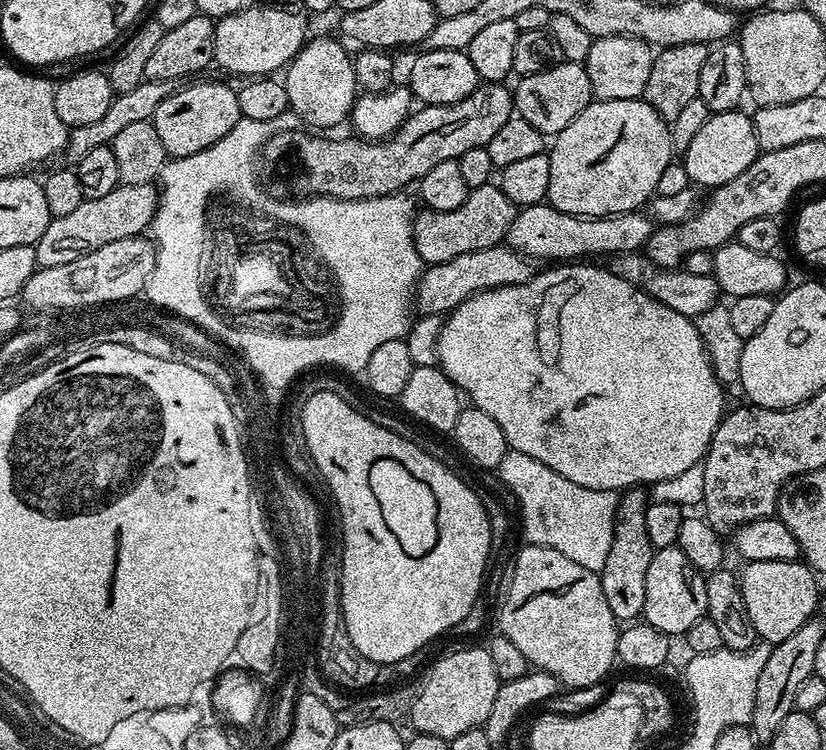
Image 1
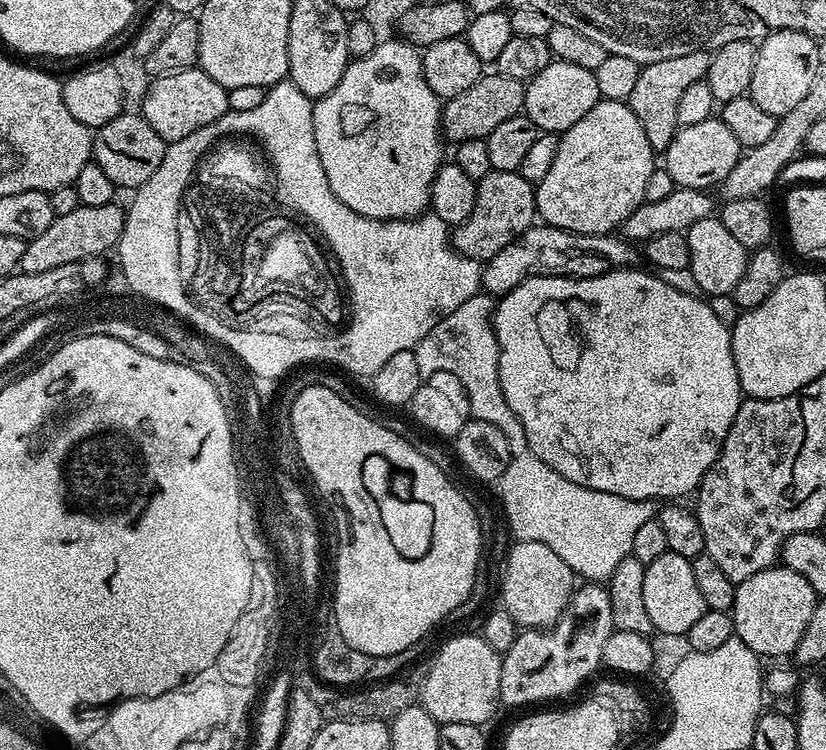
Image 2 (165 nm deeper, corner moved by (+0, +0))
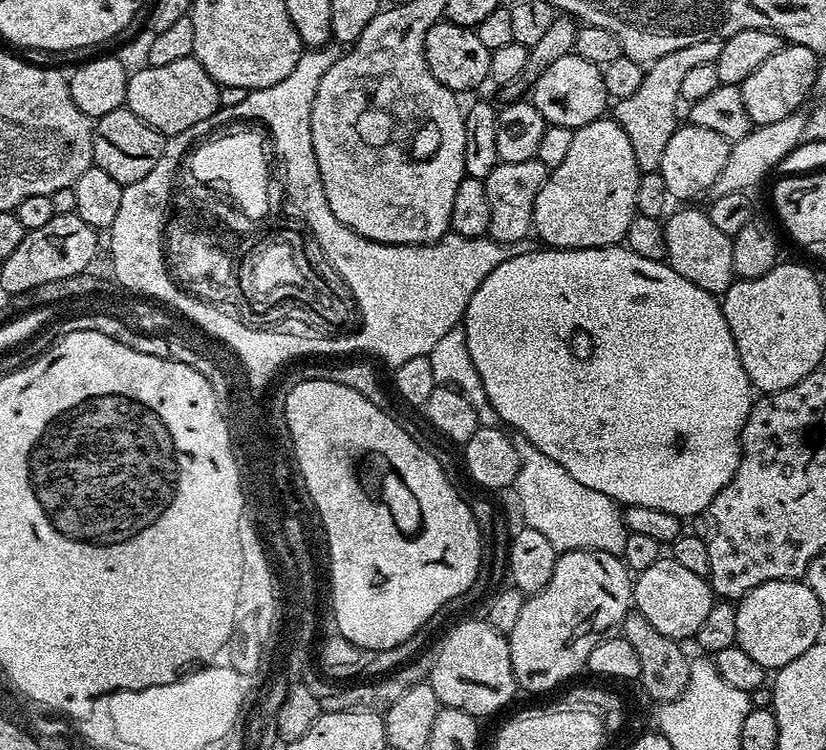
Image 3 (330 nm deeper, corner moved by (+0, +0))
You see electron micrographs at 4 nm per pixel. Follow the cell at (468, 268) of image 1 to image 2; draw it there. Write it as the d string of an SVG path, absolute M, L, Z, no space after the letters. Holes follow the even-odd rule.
M543 222L533 223L531 228L527 228L510 246L498 250L494 258L483 261L480 274L480 283L483 291L493 298L505 296L514 286L526 282L530 278L539 276L573 276L576 280L589 280L595 276L600 276L603 272L610 272L613 268L634 268L637 267L638 252L631 243L625 240L623 235L607 232L606 234L574 234L570 230L562 230L558 226L550 226Z

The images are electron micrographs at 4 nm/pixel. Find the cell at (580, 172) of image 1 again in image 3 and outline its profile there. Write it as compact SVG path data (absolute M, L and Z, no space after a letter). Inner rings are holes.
M601 118L575 129L574 142L570 142L570 151L566 153L562 166L551 169L548 174L548 181L542 186L542 190L538 190L538 198L534 202L534 214L532 215L535 235L541 241L544 239L543 243L550 248L611 248L619 245L627 237L630 222L638 215L636 199L638 198L638 182L641 175L638 162L634 162L634 150L630 147L630 138L626 138L626 130L622 130L622 126L618 126L618 122L614 118Z

